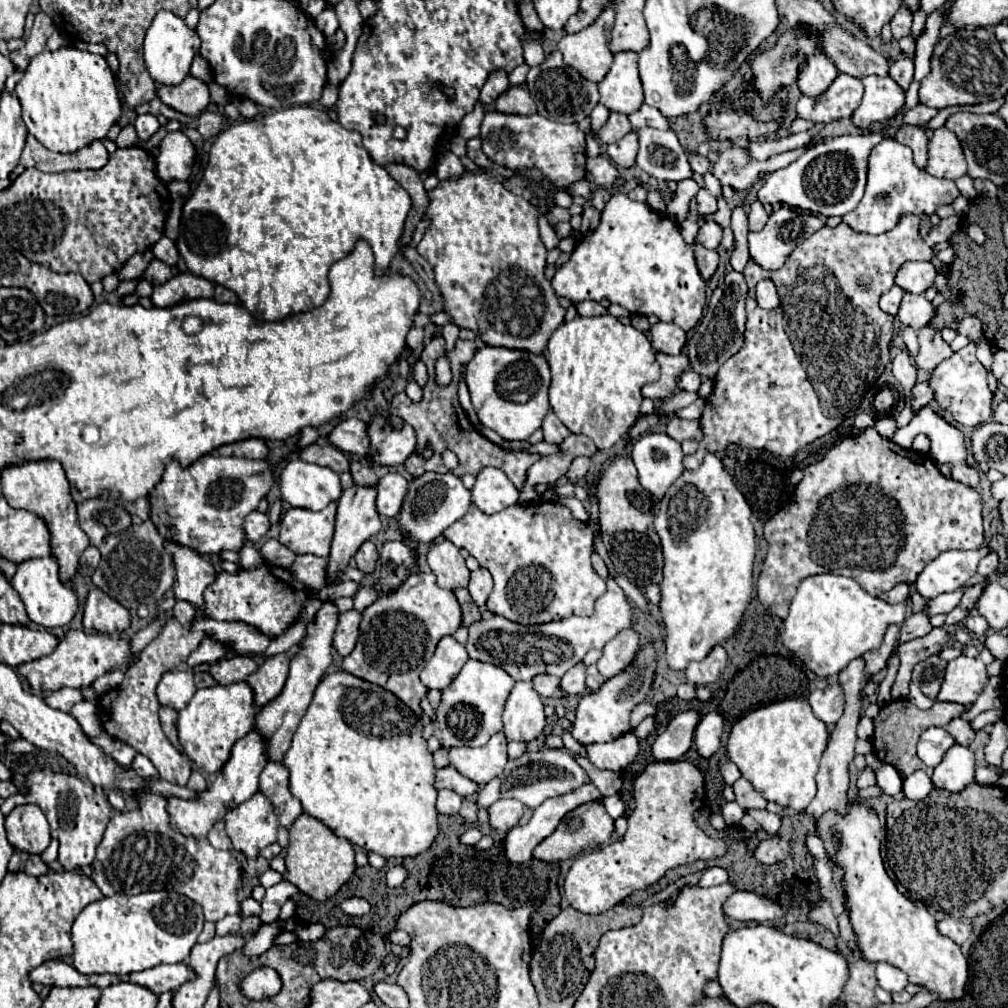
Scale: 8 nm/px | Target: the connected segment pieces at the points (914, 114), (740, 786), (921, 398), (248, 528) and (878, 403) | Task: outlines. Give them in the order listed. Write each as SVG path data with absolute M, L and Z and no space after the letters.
M919 103L919 105L915 105L913 109L909 109L909 111L905 111L905 113L901 115L901 123L907 123L907 125L921 125L921 123L929 121L929 119L935 117L935 115L937 115L937 109Z
M737 779L733 785L735 791L735 801L743 807L743 809L765 809L767 801L761 797L761 793L757 793L753 789L753 785L747 779Z
M923 381L923 383L915 383L911 395L913 395L911 409L913 409L914 414L917 413L917 409L921 409L921 407L925 407L929 401L933 401L933 391L931 391L929 383L925 383L925 381Z
M253 511L253 513L249 513L249 517L245 517L243 529L245 529L247 541L255 543L255 541L259 541L269 531L269 517L265 513Z
M885 387L885 389L881 389L881 391L877 393L873 405L875 405L877 413L887 413L887 411L891 411L891 407L895 405L895 401L897 401L897 395L895 395L889 387Z

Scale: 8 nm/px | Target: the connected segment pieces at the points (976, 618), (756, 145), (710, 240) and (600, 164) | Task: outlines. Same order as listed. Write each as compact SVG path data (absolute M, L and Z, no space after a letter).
M971 613L971 615L967 615L967 619L965 619L965 627L971 631L971 633L975 633L975 635L985 635L987 633L987 629L989 629L989 623L979 615L979 613Z
M815 129L811 131L805 131L805 133L795 133L791 137L783 137L783 139L761 139L761 141L751 141L745 151L749 153L749 157L757 159L757 161L765 161L777 153L783 153L783 151L789 151L789 149L797 149L805 143L811 141L811 137L815 137Z
M705 221L695 237L695 243L701 243L705 249L717 249L721 235L723 235L723 229L715 221Z
M599 155L587 159L587 179L597 187L611 187L619 177L617 167L611 159Z

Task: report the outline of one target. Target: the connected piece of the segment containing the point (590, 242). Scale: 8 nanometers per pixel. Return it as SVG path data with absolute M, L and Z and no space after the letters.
M615 193L607 201L601 213L599 227L577 243L571 259L557 269L555 277L551 279L551 285L559 297L569 297L573 303L585 299L601 301L603 297L607 297L611 303L617 303L631 313L639 313L645 317L657 315L665 323L679 325L683 331L689 331L697 325L707 301L707 283L703 281L695 265L693 245L685 243L679 225L671 221L665 213L657 213L655 209L651 209L647 203L631 201L625 193Z

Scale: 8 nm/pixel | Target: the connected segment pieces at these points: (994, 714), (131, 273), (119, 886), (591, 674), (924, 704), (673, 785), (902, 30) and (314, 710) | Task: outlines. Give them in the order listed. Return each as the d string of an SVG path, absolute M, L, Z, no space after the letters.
M988 710L977 716L970 724L974 731L978 731L988 724L995 724L1000 721L1002 715L1000 710Z
M137 253L137 255L133 255L133 257L125 263L125 267L117 273L117 277L119 277L121 281L141 279L143 273L145 273L145 269L147 269L147 265L149 265L149 261L151 261L151 257L153 257L153 255L147 255L147 253Z
M161 795L139 797L139 811L115 813L97 847L91 879L105 897L115 893L137 895L143 891L177 891L203 907L207 921L239 913L237 889L241 887L241 867L231 851L217 851L207 839L197 841L179 835L169 825L167 799Z
M587 665L587 687L589 689L599 689L603 683L605 683L605 677L601 677L597 667L595 665Z
M909 685L909 695L907 695L907 699L913 703L913 705L917 705L919 709L929 709L935 701L931 701L931 699L927 699L915 685Z
M655 761L645 767L645 771L637 777L633 785L635 807L629 815L629 827L623 839L609 843L597 851L581 855L575 859L571 869L565 875L565 897L569 905L581 913L603 913L615 905L619 905L633 891L645 889L657 883L669 869L679 865L691 865L695 861L705 861L713 857L723 857L727 853L727 845L723 839L707 837L695 823L693 813L705 805L705 787L701 771L689 761Z
M903 5L899 11L897 11L897 15L893 17L893 21L891 21L891 31L893 31L893 39L903 39L903 37L907 37L909 33L911 33L911 21L913 21L913 17L911 17L911 13L909 13L909 9Z
M347 671L327 673L315 689L313 701L311 701L305 717L301 719L295 735L293 735L291 747L283 755L283 765L289 769L289 791L301 801L305 813L323 821L335 835L349 839L353 845L359 845L365 851L379 853L383 857L415 857L415 855L427 851L431 847L435 835L437 835L437 809L435 809L437 791L433 787L435 765L433 765L433 755L427 751L427 741L421 737L421 731L423 731L421 719L403 701L399 701L393 693L385 691L379 685L363 681L363 679L359 679L359 677L355 677Z

